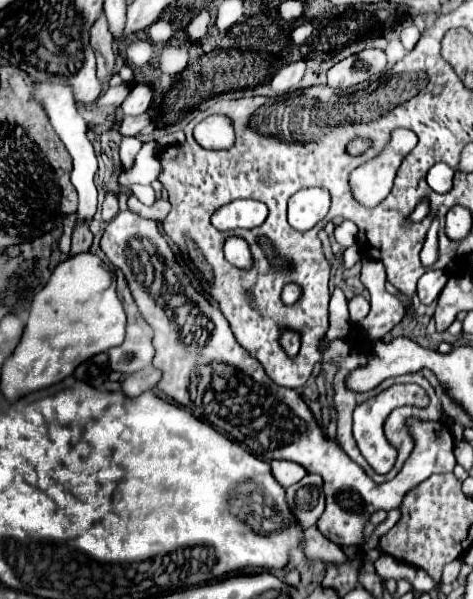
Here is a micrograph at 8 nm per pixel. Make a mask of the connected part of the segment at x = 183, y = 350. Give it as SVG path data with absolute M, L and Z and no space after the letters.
M130 210L118 212L110 220L110 226L106 226L100 246L114 268L122 270L142 320L152 328L152 344L156 350L152 364L162 372L156 390L188 408L196 418L210 422L210 426L234 442L246 444L248 450L262 460L292 460L302 464L308 472L320 474L324 478L326 510L318 520L318 530L334 544L360 546L366 540L364 526L376 510L388 512L398 508L408 490L416 488L432 474L452 472L456 466L452 452L454 438L447 424L442 427L440 422L408 420L414 438L410 458L394 480L374 484L372 478L340 450L336 440L332 442L320 432L318 422L296 390L274 386L270 378L264 376L262 364L232 336L224 314L190 286L190 280L176 264L168 240L154 220L140 218Z

